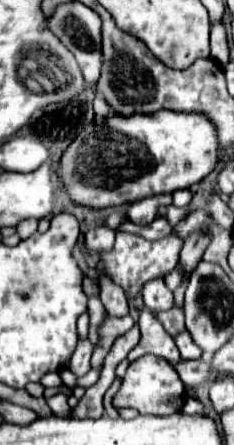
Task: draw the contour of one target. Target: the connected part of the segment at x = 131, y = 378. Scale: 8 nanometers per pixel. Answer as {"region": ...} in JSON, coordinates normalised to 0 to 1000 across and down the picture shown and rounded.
{"region":[[[607,798],[573,816],[556,816],[556,825],[521,852],[521,870],[479,897],[479,910],[496,919],[564,915],[598,933],[735,933],[778,919],[786,901],[795,901],[795,874],[786,874],[786,861],[769,856],[752,829],[692,802]]]}

